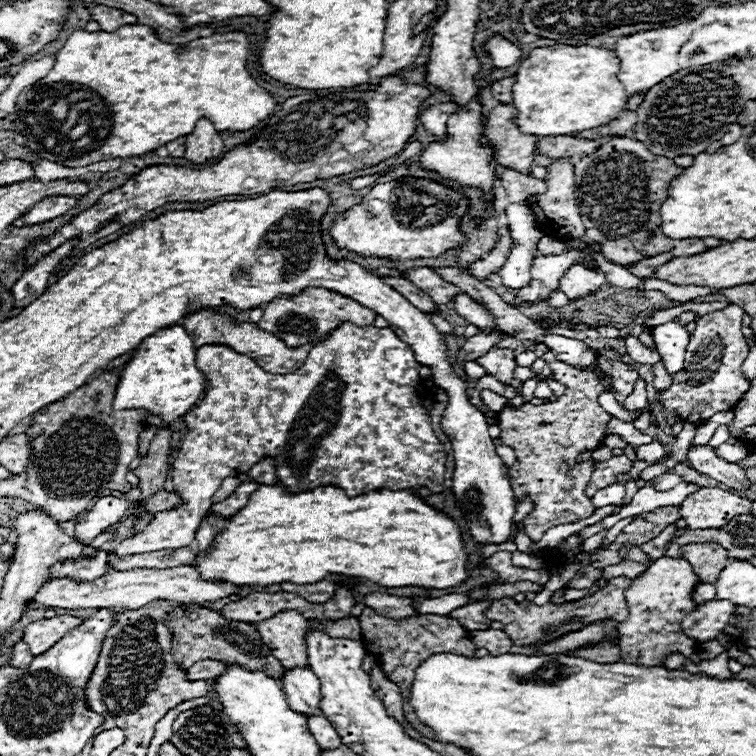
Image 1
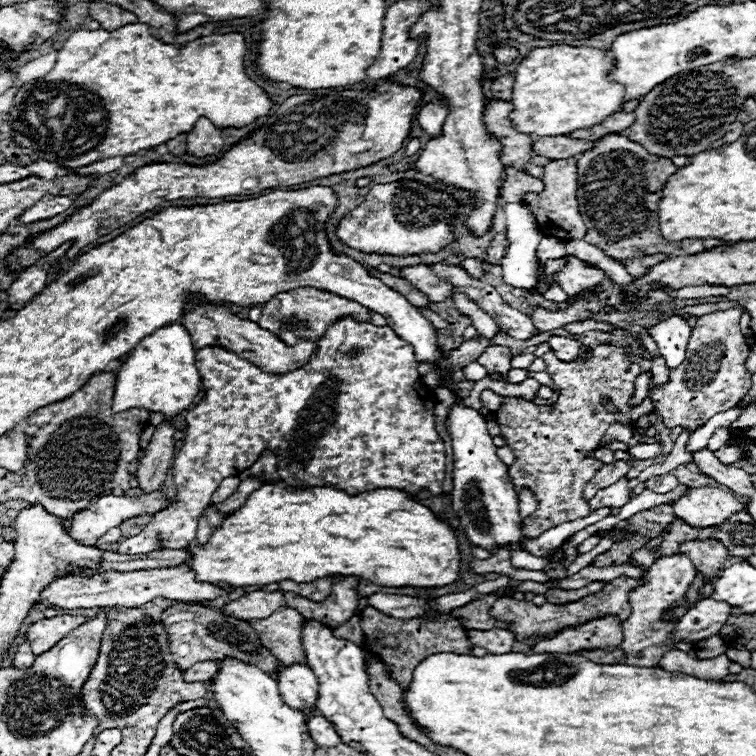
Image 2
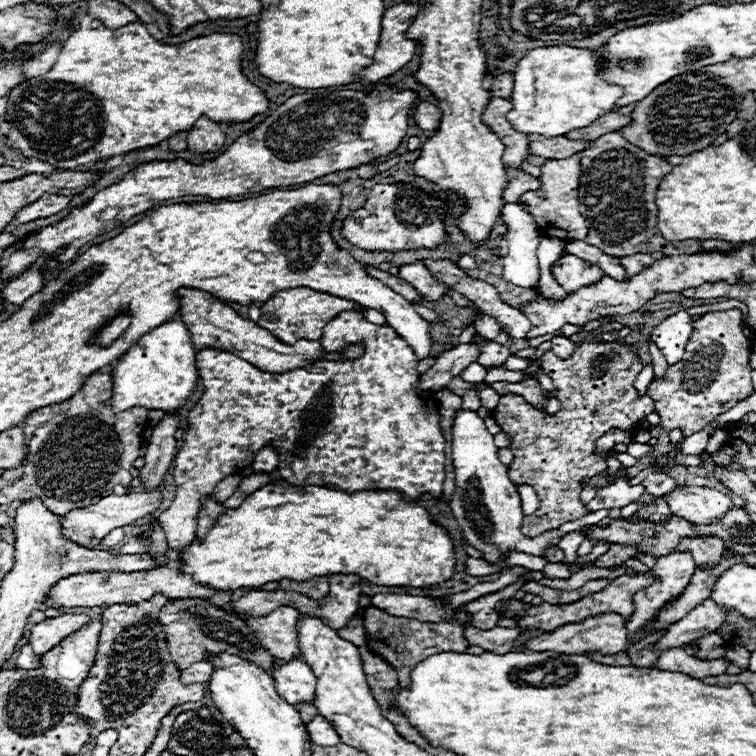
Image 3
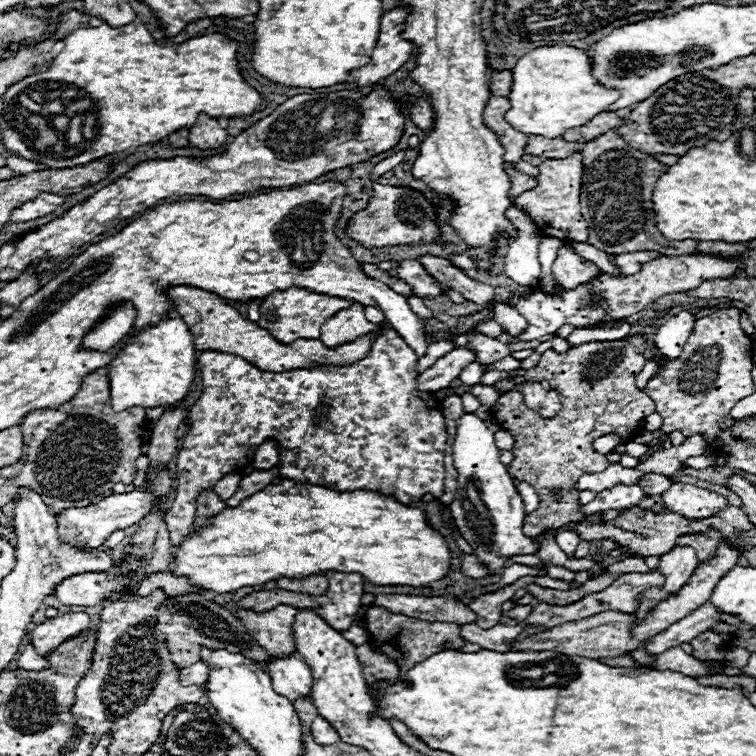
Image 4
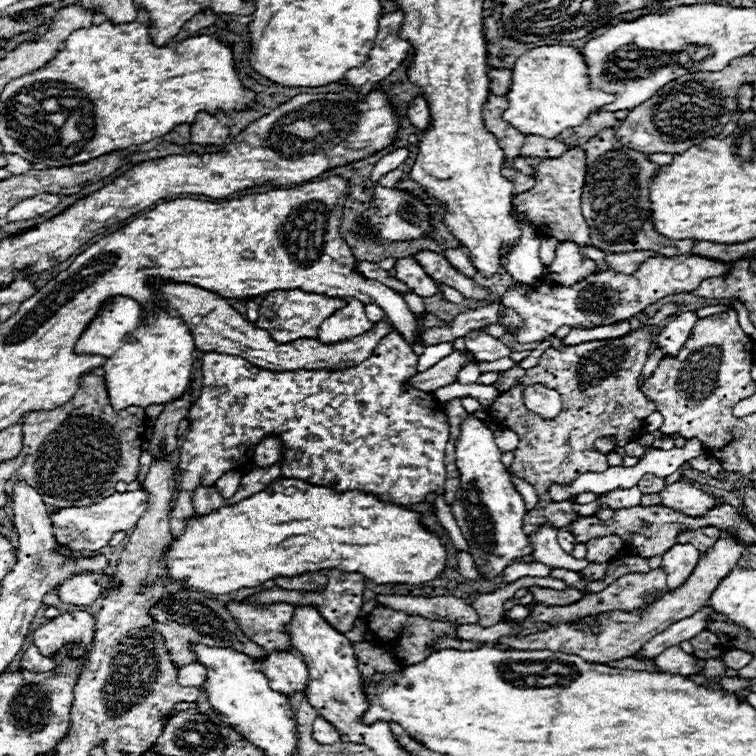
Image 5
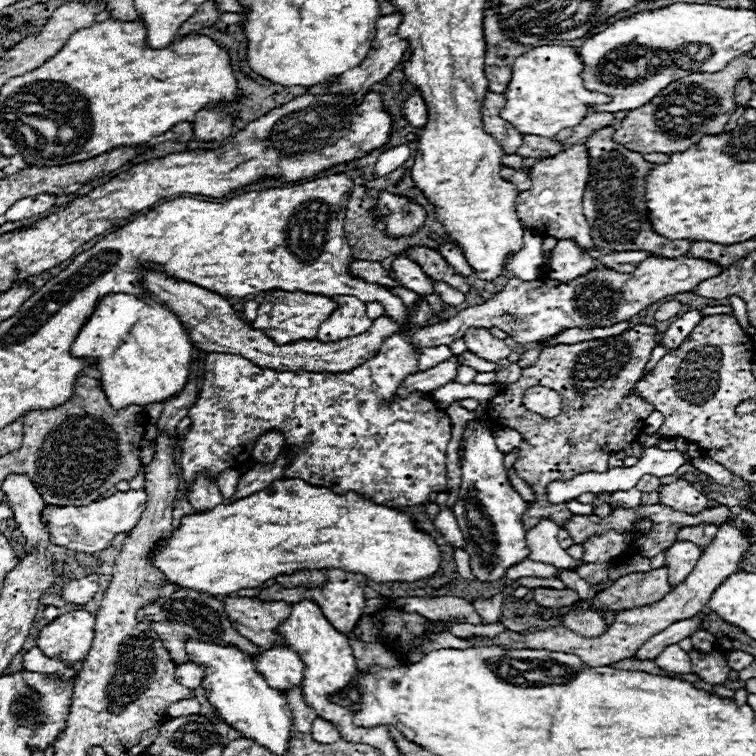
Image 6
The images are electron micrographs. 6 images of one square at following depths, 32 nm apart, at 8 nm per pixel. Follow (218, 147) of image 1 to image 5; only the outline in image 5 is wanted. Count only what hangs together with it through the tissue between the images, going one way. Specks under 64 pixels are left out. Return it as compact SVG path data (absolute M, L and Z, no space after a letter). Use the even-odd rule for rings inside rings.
M200 112L190 128L190 142L200 146L220 146L226 142L228 134L230 130L226 126L220 126L216 116L208 112Z

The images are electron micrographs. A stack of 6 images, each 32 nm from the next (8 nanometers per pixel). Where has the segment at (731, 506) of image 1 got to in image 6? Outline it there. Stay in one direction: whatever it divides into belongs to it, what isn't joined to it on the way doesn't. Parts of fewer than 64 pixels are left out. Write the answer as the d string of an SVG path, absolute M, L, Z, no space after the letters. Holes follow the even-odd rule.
M676 480L672 484L664 484L660 490L660 504L686 512L686 514L698 514L708 508L708 498L700 490L696 490L690 482L686 480Z

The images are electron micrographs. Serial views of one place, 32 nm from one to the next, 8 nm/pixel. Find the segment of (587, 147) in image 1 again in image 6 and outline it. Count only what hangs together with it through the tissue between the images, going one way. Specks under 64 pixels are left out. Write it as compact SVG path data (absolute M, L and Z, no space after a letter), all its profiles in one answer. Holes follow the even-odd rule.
M524 136L524 142L520 146L522 158L550 158L560 152L564 152L566 146L552 138L540 138L540 136Z

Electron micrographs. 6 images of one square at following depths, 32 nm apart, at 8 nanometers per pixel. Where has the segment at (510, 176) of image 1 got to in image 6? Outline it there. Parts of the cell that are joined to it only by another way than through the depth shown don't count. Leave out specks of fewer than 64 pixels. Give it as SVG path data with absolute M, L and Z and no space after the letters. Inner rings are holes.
M504 166L504 168L500 170L500 174L502 174L504 180L512 182L512 184L516 186L516 190L520 190L520 192L526 192L526 190L532 186L532 180L528 178L528 174L524 174L524 172L520 172L520 170L512 170L512 168Z

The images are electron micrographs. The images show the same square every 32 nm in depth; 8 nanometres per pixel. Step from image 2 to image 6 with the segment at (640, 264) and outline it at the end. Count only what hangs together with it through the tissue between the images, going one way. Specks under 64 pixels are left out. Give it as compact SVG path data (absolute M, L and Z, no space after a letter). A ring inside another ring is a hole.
M636 250L636 252L608 252L600 258L600 262L616 272L624 272L630 274L632 270L636 270L636 266L646 260L650 254L644 250Z

